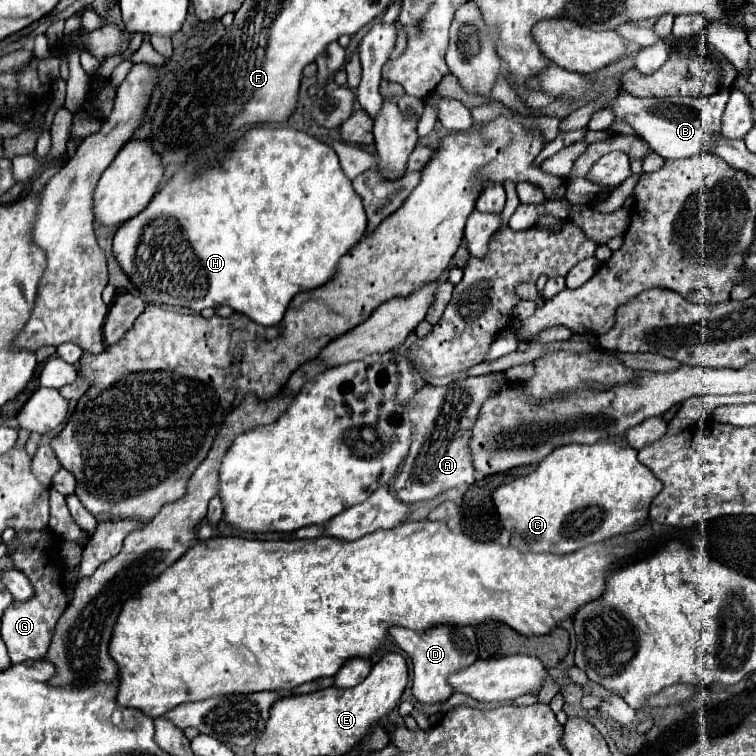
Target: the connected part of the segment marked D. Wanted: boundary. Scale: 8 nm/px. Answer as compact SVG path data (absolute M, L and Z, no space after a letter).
M393 626L389 630L397 646L407 652L407 656L413 662L413 696L421 704L441 704L445 702L451 694L453 688L449 684L449 676L471 666L477 660L477 640L471 628L455 628L455 626L437 626L431 628L423 634L407 630L407 628L397 628Z

